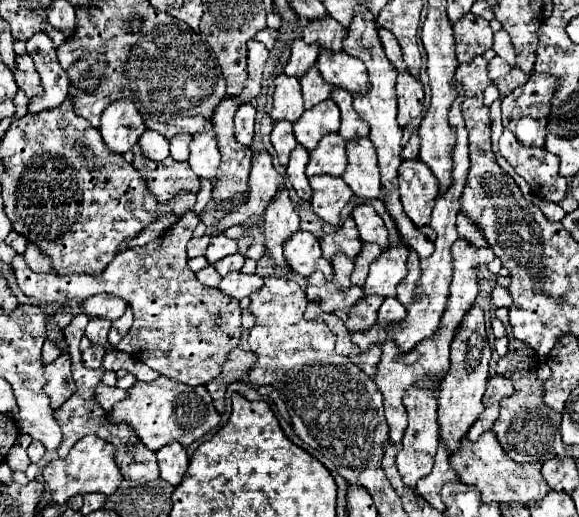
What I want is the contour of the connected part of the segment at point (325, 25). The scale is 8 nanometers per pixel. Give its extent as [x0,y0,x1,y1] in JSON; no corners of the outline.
[304,17,346,51]

